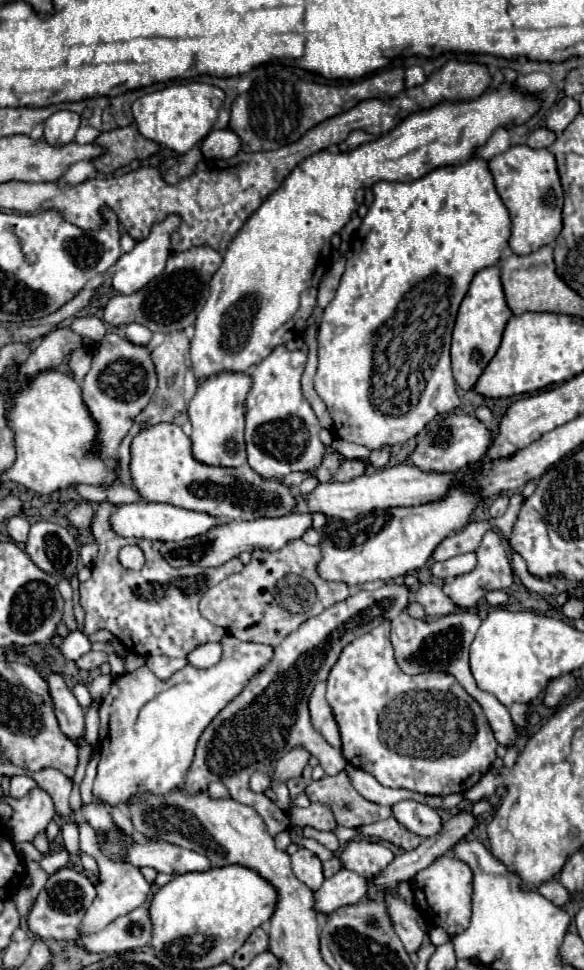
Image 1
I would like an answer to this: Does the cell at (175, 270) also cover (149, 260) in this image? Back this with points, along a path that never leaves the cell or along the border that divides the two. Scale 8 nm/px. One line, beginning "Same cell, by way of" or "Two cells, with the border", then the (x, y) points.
Two cells, with the border (117, 294), (128, 296), (132, 295), (132, 293), (140, 292), (140, 289), (146, 287), (152, 279), (162, 274), (171, 252)

